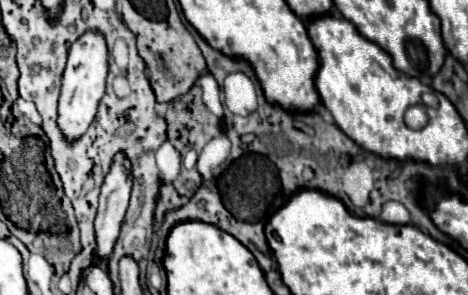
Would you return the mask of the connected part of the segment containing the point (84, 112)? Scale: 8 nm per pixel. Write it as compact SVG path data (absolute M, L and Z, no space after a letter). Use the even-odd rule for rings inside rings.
M88 31L84 33L72 47L68 55L68 65L62 77L62 91L58 99L58 127L66 141L78 141L96 119L100 99L106 91L106 75L108 75L108 49L104 37L100 33Z

